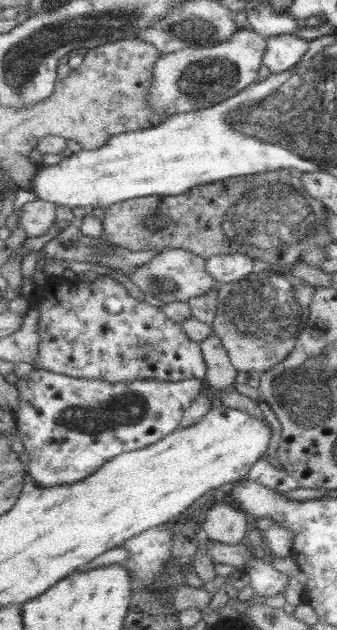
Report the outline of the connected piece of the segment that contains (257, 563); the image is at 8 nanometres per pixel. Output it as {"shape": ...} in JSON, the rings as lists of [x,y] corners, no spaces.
{"shape":[[[270,556],[258,560],[252,559],[250,565],[247,566],[248,576],[250,576],[251,589],[254,594],[261,596],[278,596],[288,588],[290,577],[282,572],[278,572],[270,560]]]}

